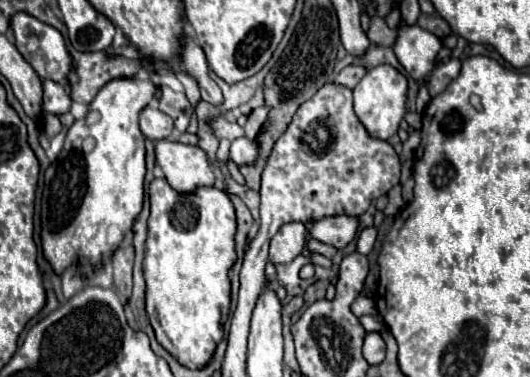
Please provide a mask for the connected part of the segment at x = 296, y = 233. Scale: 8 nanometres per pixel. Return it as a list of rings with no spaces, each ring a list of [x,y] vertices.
[[[292,221],[280,227],[280,231],[270,241],[270,261],[274,265],[290,263],[304,251],[306,227],[300,221]]]

